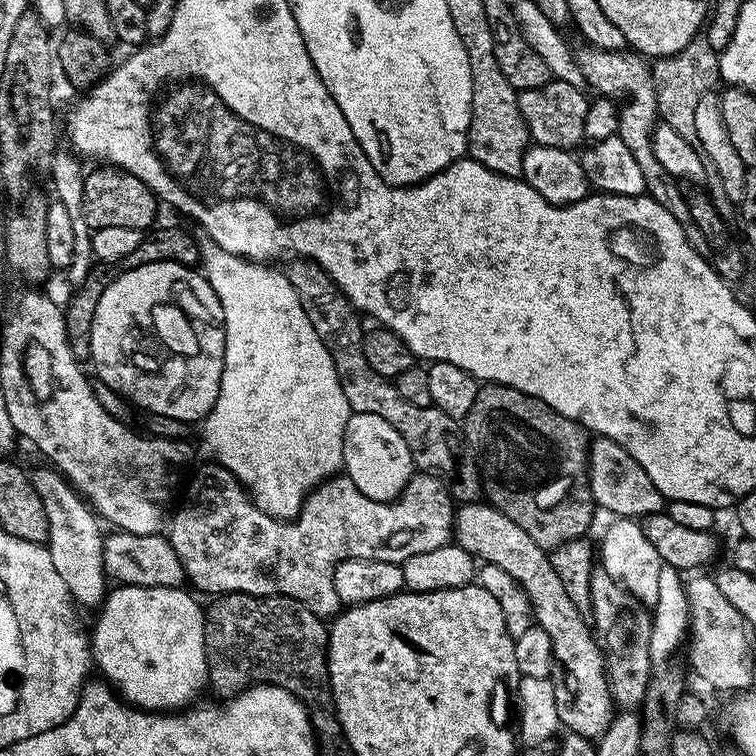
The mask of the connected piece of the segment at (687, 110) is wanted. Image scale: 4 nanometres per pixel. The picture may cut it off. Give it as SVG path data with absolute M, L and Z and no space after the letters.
M693 42L673 56L661 56L651 65L652 85L656 91L656 111L659 119L670 125L686 142L699 145L694 110L707 92L720 80L720 57L706 42Z

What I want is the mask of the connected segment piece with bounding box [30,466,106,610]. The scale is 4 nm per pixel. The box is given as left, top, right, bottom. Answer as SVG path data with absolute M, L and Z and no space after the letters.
M51 466L31 469L30 479L42 506L46 506L48 538L46 547L50 558L54 558L54 570L62 574L66 590L77 605L99 609L106 595L106 577L104 574L104 537L100 532L101 521L86 503L83 496Z

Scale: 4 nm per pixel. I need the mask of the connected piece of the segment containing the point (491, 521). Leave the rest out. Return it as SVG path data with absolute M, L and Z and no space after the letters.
M464 502L455 509L454 540L462 550L466 550L471 556L475 556L477 561L493 564L502 570L506 570L506 574L510 574L510 578L514 578L514 582L518 582L522 586L522 590L526 590L526 594L530 598L535 623L542 630L546 630L546 634L552 640L552 658L558 672L560 668L561 676L560 680L558 679L556 701L560 704L558 706L558 718L561 725L565 729L568 728L567 731L574 736L589 738L603 736L608 725L614 719L614 705L612 692L608 689L608 674L604 667L604 654L589 621L582 614L578 614L574 602L570 602L569 596L566 595L566 586L554 570L551 555L541 546L538 546L537 542L534 542L534 539L530 538L530 535L526 534L526 531L522 530L517 523L506 518L505 514L500 513L488 502Z

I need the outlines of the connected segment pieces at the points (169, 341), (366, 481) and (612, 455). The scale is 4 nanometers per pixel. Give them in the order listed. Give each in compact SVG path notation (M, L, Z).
M163 260L162 262L130 268L121 271L119 274L121 276L117 280L116 277L109 279L108 285L104 287L102 298L98 298L98 310L94 310L94 322L90 326L91 363L96 364L97 377L95 379L119 393L125 401L132 404L134 402L138 407L144 408L145 413L166 414L166 418L178 418L185 422L191 422L191 420L203 421L218 398L220 379L224 369L224 311L218 302L218 294L214 294L214 290L208 285L207 279L199 271L193 270L186 264L175 264Z
M352 412L344 421L344 462L343 471L352 479L354 486L366 494L366 498L375 500L395 500L400 491L408 484L408 480L414 474L414 465L412 455L406 446L406 438L386 422L378 414L362 414L361 412Z
M596 436L588 450L587 479L592 491L592 503L597 509L605 508L616 518L643 518L665 511L663 494L650 482L650 474L630 458L630 454L618 442L605 436Z

